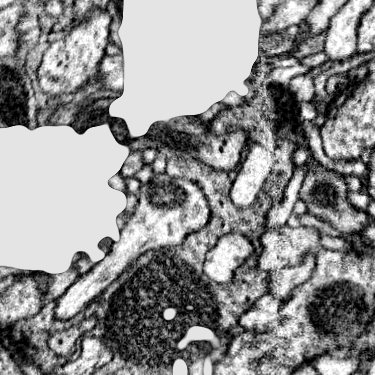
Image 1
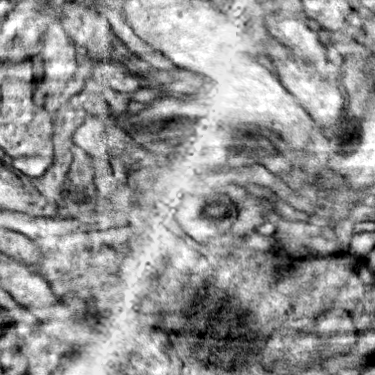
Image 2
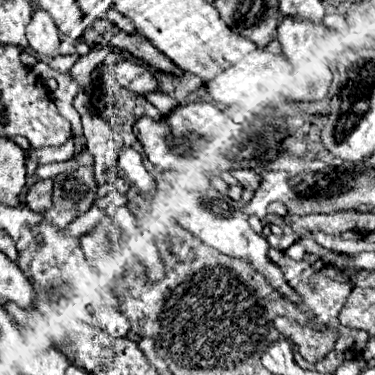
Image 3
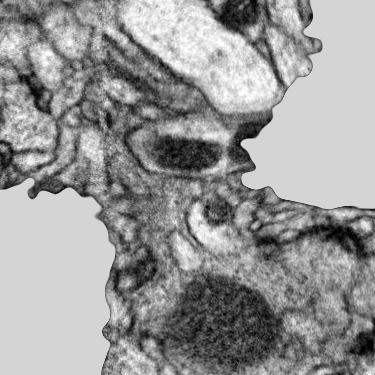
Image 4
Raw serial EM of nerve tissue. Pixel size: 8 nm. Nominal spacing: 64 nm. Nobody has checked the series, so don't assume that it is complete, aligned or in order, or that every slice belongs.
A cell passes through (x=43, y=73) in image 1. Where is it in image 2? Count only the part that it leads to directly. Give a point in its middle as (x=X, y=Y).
(x=319, y=100)

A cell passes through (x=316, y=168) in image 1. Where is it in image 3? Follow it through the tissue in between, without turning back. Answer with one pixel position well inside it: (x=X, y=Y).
(x=70, y=195)

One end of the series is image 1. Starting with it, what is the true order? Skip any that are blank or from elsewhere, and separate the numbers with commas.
1, 3, 4, 2

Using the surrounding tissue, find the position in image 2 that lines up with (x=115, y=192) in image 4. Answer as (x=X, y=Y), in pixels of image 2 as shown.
(x=118, y=182)

